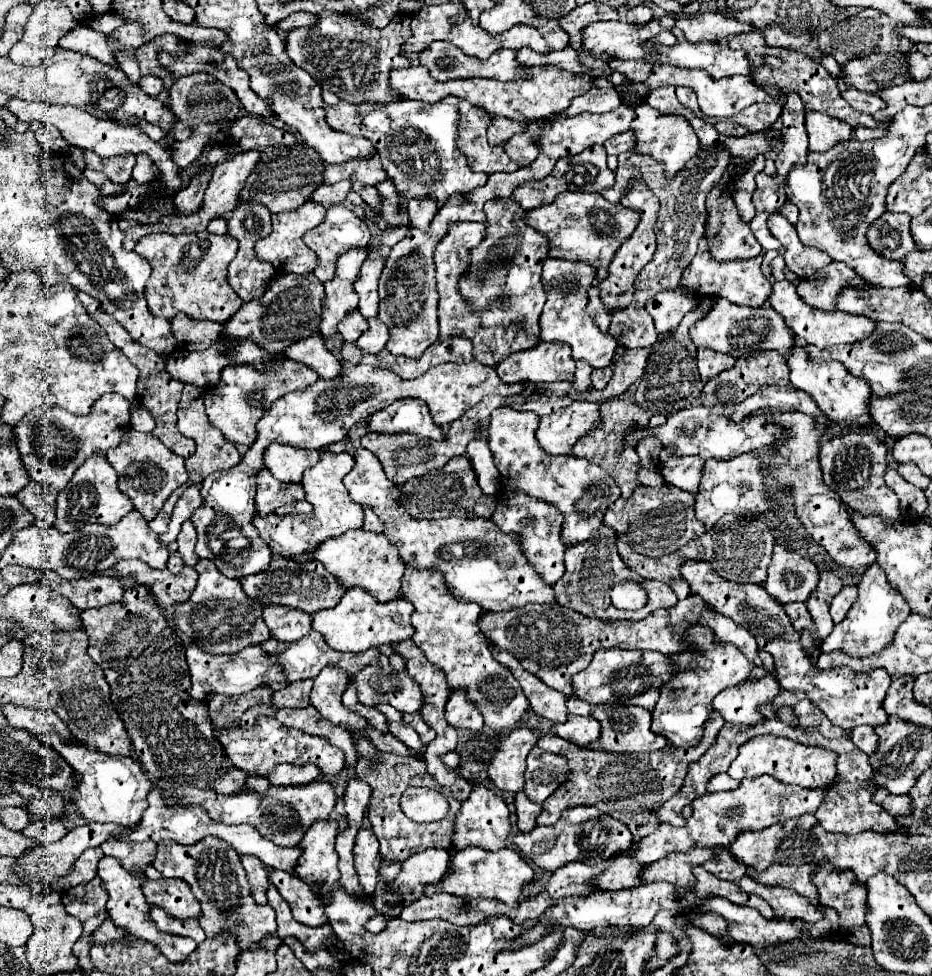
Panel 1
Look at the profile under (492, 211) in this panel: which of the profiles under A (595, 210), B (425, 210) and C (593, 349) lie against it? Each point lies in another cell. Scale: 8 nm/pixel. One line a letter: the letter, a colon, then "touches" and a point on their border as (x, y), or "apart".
A: touches (537, 231)
B: apart
C: touches (545, 300)

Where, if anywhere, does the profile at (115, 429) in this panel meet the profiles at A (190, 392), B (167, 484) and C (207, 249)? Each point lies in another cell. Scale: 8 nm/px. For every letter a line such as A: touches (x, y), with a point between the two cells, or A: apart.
A: apart
B: touches (119, 440)
C: apart

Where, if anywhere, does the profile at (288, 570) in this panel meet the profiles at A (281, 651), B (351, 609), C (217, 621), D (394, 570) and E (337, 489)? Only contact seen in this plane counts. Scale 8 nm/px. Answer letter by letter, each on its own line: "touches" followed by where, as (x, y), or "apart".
A: apart
B: touches (330, 607)
C: touches (247, 595)
D: touches (330, 573)
E: touches (292, 558)

